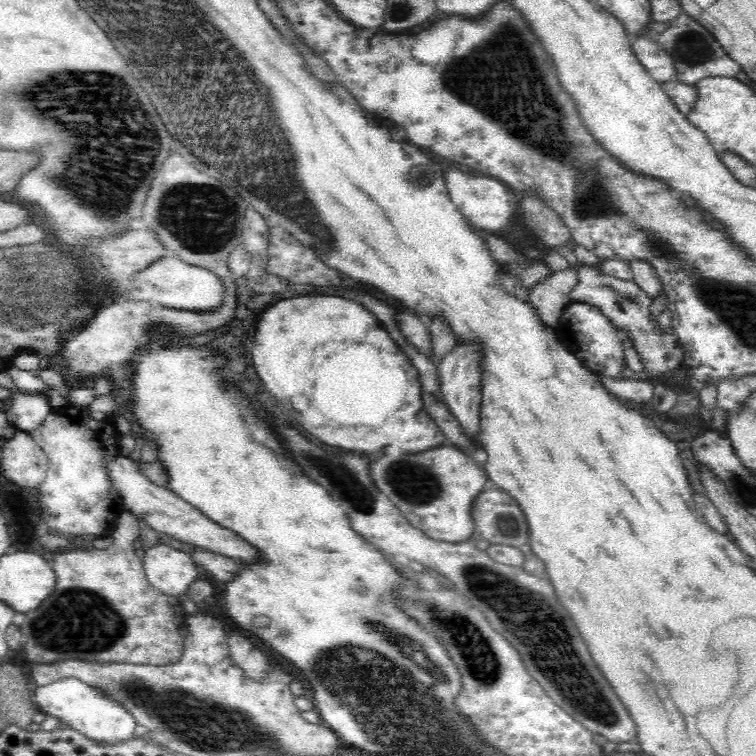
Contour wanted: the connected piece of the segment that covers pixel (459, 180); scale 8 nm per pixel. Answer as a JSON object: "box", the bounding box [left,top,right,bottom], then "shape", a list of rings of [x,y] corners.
{"box":[448,168,516,230],"shape":[[[450,168],[448,196],[450,202],[456,205],[460,214],[466,216],[466,220],[468,218],[470,224],[486,230],[502,230],[516,213],[516,195],[511,188],[502,181],[484,174],[464,174],[460,170]]]}

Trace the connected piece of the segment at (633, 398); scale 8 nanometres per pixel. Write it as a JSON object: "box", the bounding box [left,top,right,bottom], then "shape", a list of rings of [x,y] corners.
{"box":[598,375,654,404],"shape":[[[598,375],[600,382],[604,384],[604,388],[621,398],[627,404],[642,404],[652,401],[652,394],[654,394],[654,387],[651,382],[644,381],[640,376],[620,379],[619,377],[607,377]]]}

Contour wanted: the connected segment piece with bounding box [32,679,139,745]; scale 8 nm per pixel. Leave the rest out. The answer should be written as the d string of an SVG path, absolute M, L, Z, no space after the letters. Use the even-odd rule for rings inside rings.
M64 679L49 686L33 686L32 696L38 711L60 719L62 725L96 740L96 744L124 744L124 740L136 737L136 727L139 725L132 714L124 711L120 704L108 700L98 689L92 689L92 686L78 680Z

